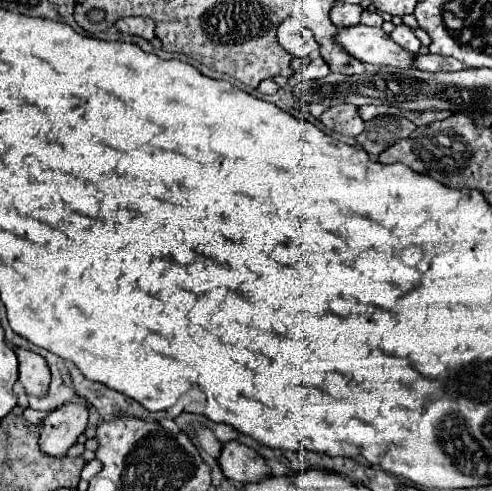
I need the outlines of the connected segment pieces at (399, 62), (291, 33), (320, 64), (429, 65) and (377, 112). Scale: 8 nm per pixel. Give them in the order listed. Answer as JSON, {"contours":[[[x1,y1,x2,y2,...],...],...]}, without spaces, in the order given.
{"contours":[[[355,25,353,29,339,29,337,39,343,49,363,63,377,67,415,67,415,55,401,49,381,27]],[[287,17,277,27,277,41,281,43,281,47,285,47,289,53,293,53,295,57,299,57,303,61,307,61,319,49,317,41,313,39,307,25,303,21,299,21,297,17]],[[315,57,315,59,305,63,305,73,307,73,309,79,319,79,319,77,329,73,329,67,327,67,327,63,321,57]],[[417,55,417,69,437,73,437,71,463,71,469,69,467,65,461,65,461,61,453,57,443,57,443,55]],[[364,105,359,107,359,117,363,121,367,121,371,117,381,117,388,114,393,115,393,109,388,105]]]}

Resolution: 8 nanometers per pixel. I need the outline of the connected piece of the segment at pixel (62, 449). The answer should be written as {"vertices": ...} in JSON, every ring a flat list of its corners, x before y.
{"vertices":[[81,399,51,411,41,429,39,449,49,457,65,457,67,451,77,443,77,437,85,431,87,415,85,401]]}

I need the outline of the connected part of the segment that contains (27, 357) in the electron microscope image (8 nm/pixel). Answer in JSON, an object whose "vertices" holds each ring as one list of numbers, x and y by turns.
{"vertices":[[15,349,15,353,19,359,19,381,25,387,27,395,35,395,35,397,47,395,51,375,43,357,25,349]]}

